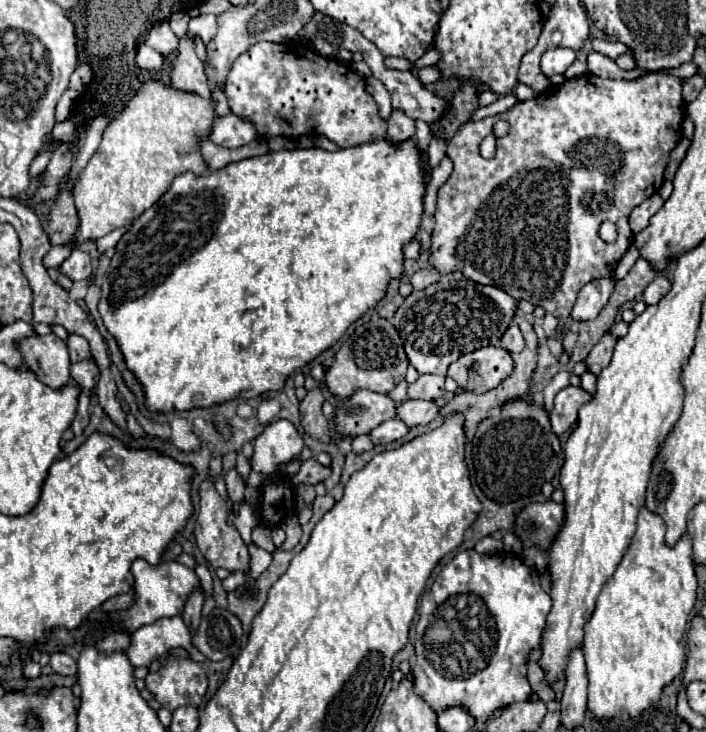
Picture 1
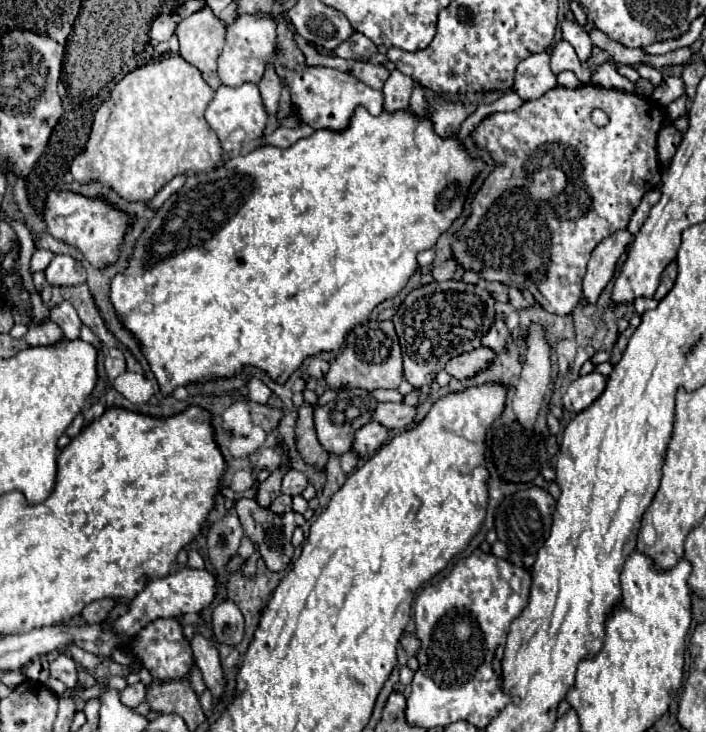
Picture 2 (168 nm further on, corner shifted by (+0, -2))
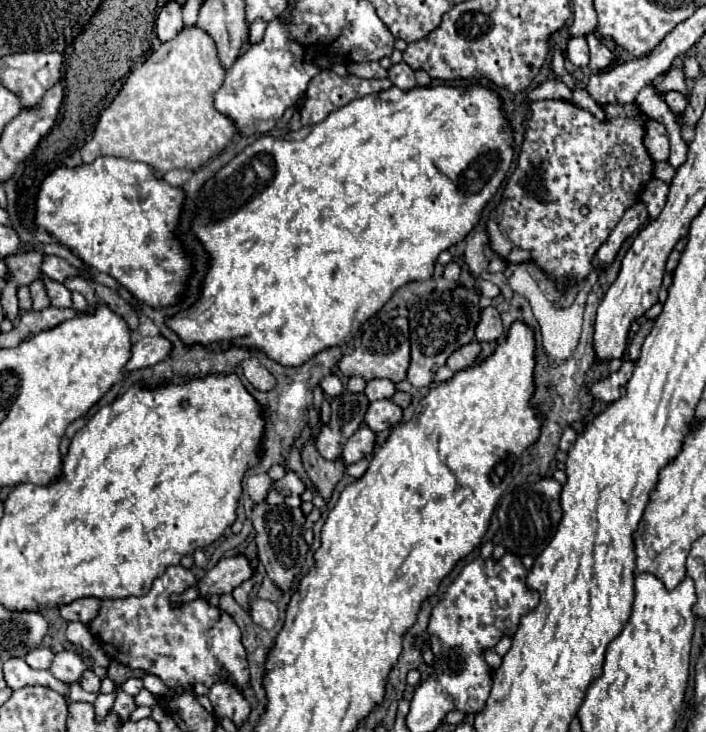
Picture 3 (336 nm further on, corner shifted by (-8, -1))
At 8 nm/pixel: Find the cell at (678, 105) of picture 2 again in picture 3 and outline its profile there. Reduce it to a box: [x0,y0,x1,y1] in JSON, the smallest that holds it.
[657,66,687,96]

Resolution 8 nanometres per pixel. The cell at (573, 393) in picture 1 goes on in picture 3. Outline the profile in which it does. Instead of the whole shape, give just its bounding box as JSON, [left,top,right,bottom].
[589,362,633,402]

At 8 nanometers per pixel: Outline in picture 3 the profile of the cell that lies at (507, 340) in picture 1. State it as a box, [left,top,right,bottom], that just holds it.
[475,306,503,342]

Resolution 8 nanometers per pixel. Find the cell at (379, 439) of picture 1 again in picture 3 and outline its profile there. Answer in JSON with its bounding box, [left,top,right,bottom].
[341,426,377,466]

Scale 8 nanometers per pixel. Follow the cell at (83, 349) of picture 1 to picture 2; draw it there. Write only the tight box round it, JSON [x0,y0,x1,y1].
[49,301,81,339]

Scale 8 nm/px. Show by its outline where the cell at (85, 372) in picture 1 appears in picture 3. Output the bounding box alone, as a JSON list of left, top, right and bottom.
[125,336,171,372]

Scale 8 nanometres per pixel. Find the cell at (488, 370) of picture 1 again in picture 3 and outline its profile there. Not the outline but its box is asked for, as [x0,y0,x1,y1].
[447,342,481,372]

